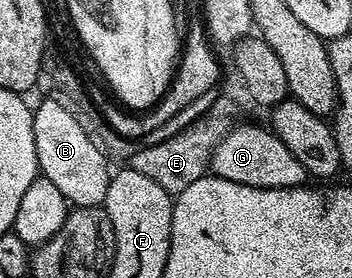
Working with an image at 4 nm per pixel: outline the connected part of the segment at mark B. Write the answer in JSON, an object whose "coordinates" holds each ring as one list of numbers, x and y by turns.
{"coordinates":[[51,96,45,97,43,100,45,102,40,107,37,105,32,115,34,148,36,149,36,164,39,173,48,178,50,184,58,187,58,192,62,192,62,196,66,196,66,200,73,207,103,206,110,177,109,159,104,151,98,148,98,144,94,144,94,140,90,140,90,136,84,131,82,124,78,124,78,120,74,120,74,116,69,110,62,108,62,104,58,104,56,99]]}

